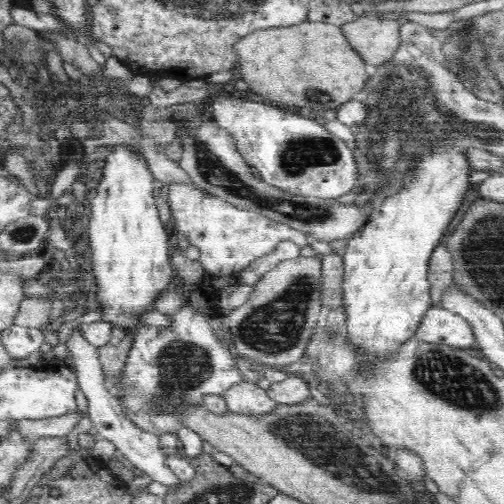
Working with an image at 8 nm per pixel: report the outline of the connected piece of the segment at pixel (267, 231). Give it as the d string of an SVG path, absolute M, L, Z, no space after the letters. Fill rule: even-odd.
M172 183L168 202L174 216L175 232L183 234L189 244L200 250L199 261L206 271L204 279L235 276L263 254L272 252L283 240L291 240L300 248L311 244L312 238L288 225L274 222L261 214L236 208L197 185Z

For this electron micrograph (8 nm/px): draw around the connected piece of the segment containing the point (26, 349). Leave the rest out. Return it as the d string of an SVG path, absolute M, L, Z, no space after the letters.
M12 325L3 330L1 341L12 359L26 358L35 350L42 350L43 330Z

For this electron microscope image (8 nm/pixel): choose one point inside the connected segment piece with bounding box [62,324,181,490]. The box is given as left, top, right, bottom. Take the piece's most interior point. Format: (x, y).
(142, 449)

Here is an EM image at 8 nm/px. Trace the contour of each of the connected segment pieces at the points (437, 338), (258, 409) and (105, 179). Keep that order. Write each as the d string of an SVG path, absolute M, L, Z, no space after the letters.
M432 305L421 319L414 336L420 341L451 347L475 348L475 334L470 323L459 314Z
M242 382L230 388L222 395L229 412L245 417L260 417L272 413L278 404L271 400L266 390L256 383Z
M125 144L114 146L114 150L105 158L102 179L97 184L95 194L88 203L88 213L85 216L88 224L86 237L88 240L87 254L91 262L89 269L96 276L98 284L98 304L102 306L103 320L109 325L119 326L124 330L136 333L143 324L140 318L144 312L154 308L154 300L170 288L168 284L174 278L174 271L168 259L168 237L154 200L154 177L148 162L141 154L133 151Z

